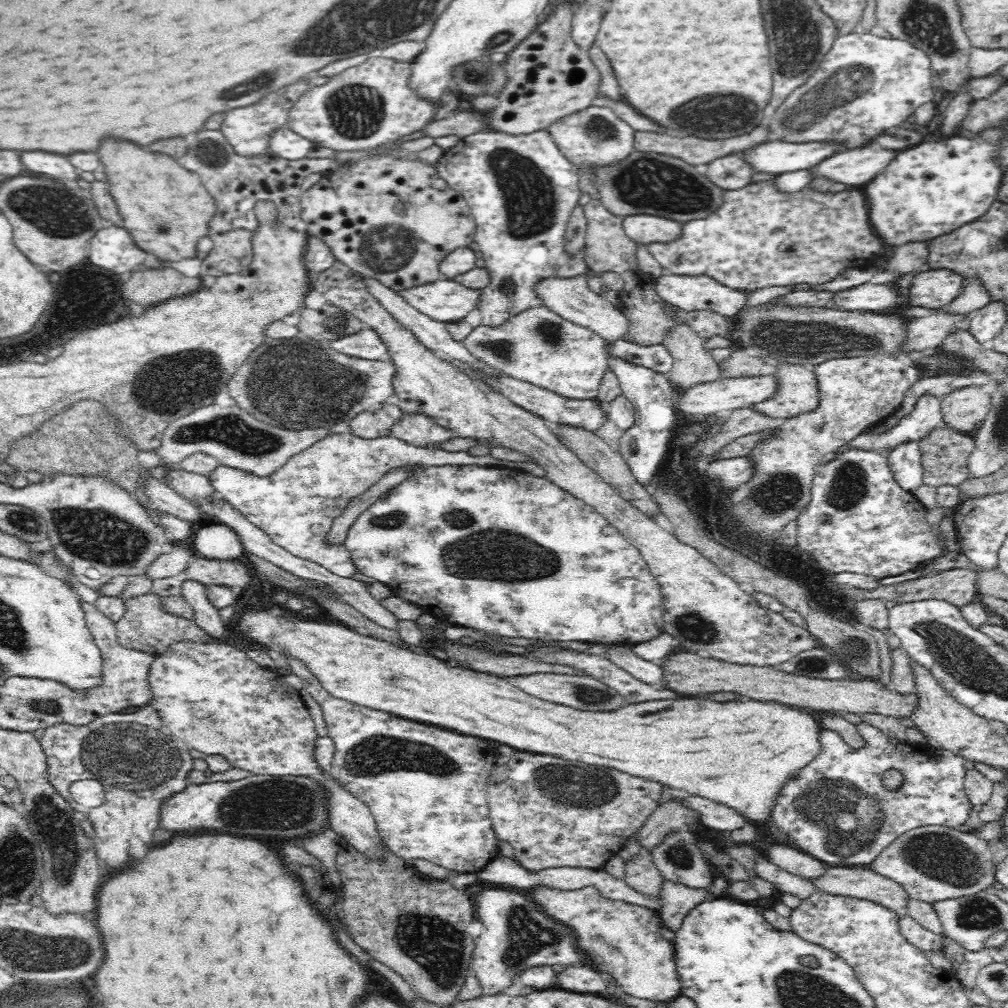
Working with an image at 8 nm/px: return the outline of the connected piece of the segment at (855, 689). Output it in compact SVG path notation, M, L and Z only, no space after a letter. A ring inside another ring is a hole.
M674 652L667 657L666 686L678 692L738 692L760 702L778 702L786 706L802 706L812 710L832 710L839 713L882 714L900 720L912 718L919 706L919 697L914 693L900 694L891 688L884 688L876 679L824 680L790 675L777 667L728 664L722 660L702 658L690 652Z

